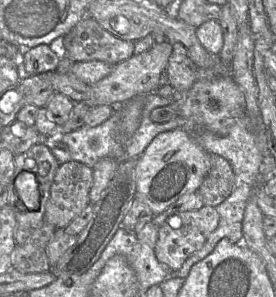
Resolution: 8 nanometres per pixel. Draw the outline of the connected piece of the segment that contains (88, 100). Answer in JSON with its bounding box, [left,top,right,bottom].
[47,41,173,107]

